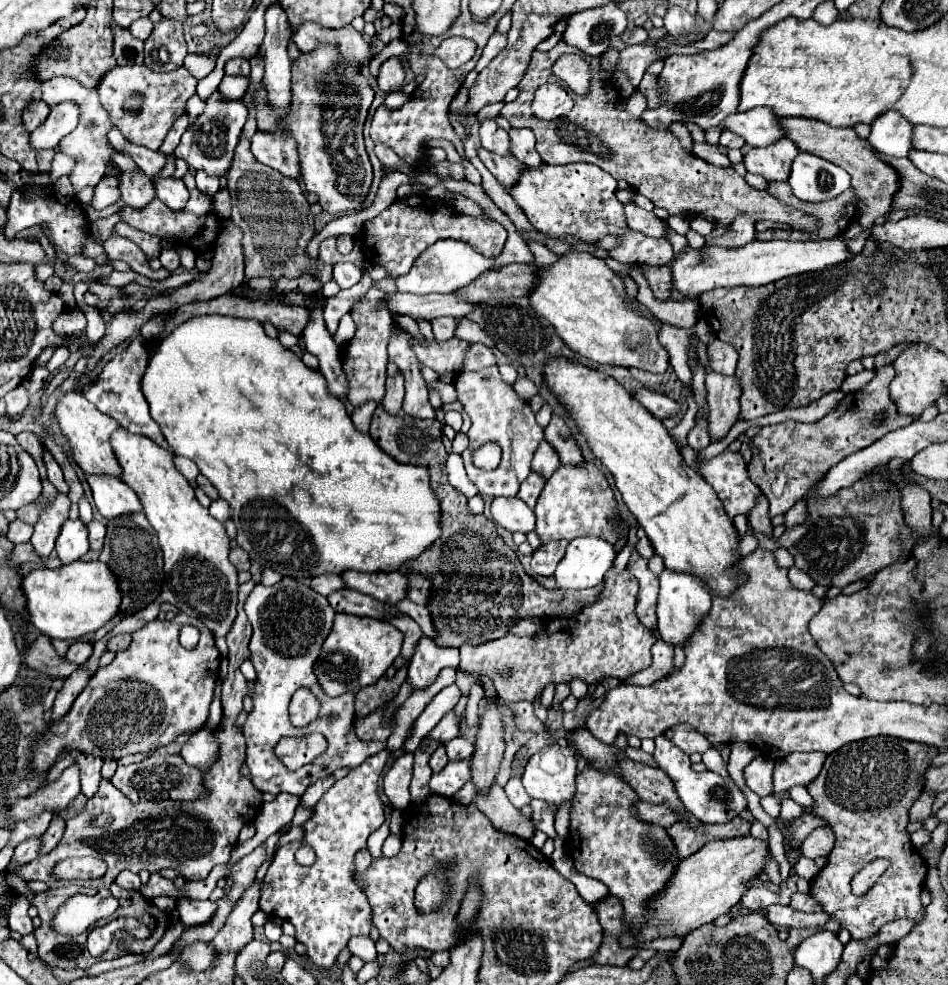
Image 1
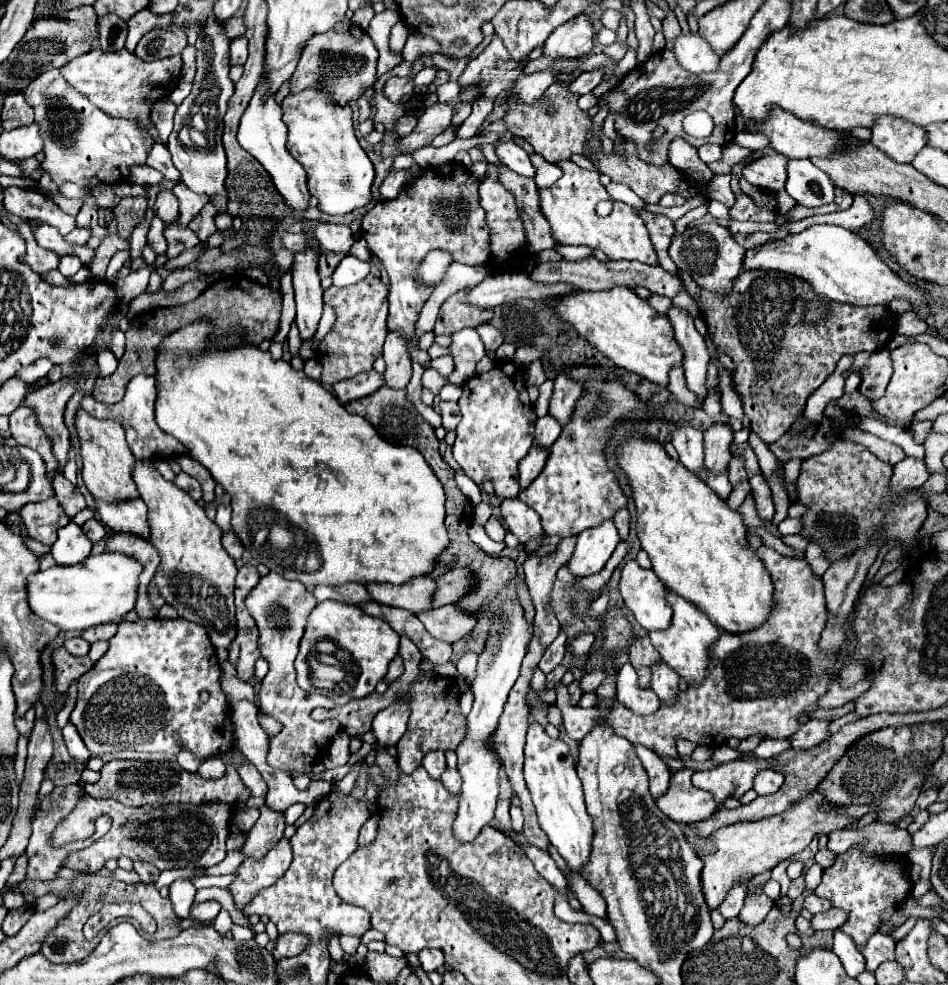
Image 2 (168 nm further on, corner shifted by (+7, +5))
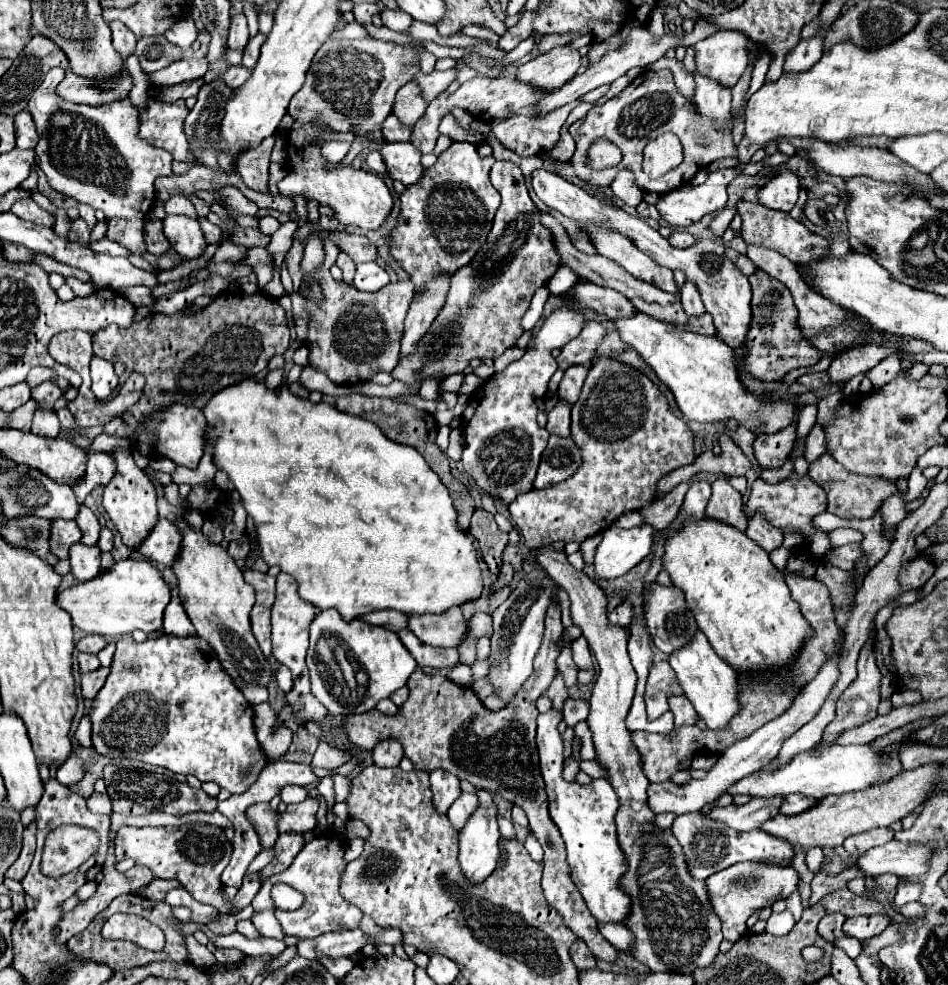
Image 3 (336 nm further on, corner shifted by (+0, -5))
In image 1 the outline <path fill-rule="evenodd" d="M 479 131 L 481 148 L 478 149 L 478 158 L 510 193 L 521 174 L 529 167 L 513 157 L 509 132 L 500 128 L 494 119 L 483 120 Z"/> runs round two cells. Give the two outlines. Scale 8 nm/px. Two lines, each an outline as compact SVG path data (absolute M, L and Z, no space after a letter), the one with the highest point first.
M494 119L480 123L481 147L502 157L513 157L509 132L504 131Z
M482 147L478 149L477 156L482 160L484 166L490 170L491 174L495 176L499 184L509 193L519 181L521 174L529 168L515 157L502 157Z

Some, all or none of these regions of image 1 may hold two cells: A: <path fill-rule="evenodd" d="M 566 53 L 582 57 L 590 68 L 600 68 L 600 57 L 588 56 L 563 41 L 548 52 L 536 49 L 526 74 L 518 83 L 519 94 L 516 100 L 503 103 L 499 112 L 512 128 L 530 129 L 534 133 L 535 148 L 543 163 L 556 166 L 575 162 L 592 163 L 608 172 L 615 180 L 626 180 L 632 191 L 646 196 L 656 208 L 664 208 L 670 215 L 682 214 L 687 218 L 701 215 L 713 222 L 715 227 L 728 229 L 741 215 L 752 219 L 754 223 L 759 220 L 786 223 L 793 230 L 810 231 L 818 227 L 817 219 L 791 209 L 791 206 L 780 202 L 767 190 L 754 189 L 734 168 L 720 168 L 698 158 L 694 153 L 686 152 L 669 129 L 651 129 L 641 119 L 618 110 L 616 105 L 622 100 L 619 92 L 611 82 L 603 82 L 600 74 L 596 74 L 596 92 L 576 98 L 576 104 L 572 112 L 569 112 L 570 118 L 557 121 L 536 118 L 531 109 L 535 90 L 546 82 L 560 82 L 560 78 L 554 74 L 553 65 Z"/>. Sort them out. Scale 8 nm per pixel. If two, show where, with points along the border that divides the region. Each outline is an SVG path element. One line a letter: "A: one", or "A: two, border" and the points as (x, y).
A: one

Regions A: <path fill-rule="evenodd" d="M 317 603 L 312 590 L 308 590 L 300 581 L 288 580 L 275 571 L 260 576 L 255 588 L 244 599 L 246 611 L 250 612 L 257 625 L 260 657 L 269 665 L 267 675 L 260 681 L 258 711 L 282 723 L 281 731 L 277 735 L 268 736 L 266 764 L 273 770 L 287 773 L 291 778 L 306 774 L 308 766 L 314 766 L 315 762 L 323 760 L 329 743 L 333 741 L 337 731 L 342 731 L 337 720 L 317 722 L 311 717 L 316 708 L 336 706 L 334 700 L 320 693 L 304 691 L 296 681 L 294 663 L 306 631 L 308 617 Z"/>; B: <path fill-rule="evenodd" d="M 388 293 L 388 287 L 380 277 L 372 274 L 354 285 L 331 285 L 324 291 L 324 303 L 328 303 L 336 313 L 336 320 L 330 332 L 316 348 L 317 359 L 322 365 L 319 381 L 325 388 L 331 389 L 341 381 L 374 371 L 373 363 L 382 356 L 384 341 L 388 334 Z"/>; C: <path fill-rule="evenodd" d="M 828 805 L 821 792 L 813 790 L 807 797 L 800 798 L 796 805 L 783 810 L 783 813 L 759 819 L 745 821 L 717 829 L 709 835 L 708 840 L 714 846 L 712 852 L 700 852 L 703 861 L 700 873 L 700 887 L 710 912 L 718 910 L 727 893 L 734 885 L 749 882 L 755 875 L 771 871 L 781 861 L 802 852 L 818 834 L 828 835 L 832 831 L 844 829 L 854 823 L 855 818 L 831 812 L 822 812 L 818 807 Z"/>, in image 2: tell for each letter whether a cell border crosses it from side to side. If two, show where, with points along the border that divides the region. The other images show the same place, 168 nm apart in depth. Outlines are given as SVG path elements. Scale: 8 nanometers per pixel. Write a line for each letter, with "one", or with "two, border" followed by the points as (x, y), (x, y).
A: one
B: one
C: one

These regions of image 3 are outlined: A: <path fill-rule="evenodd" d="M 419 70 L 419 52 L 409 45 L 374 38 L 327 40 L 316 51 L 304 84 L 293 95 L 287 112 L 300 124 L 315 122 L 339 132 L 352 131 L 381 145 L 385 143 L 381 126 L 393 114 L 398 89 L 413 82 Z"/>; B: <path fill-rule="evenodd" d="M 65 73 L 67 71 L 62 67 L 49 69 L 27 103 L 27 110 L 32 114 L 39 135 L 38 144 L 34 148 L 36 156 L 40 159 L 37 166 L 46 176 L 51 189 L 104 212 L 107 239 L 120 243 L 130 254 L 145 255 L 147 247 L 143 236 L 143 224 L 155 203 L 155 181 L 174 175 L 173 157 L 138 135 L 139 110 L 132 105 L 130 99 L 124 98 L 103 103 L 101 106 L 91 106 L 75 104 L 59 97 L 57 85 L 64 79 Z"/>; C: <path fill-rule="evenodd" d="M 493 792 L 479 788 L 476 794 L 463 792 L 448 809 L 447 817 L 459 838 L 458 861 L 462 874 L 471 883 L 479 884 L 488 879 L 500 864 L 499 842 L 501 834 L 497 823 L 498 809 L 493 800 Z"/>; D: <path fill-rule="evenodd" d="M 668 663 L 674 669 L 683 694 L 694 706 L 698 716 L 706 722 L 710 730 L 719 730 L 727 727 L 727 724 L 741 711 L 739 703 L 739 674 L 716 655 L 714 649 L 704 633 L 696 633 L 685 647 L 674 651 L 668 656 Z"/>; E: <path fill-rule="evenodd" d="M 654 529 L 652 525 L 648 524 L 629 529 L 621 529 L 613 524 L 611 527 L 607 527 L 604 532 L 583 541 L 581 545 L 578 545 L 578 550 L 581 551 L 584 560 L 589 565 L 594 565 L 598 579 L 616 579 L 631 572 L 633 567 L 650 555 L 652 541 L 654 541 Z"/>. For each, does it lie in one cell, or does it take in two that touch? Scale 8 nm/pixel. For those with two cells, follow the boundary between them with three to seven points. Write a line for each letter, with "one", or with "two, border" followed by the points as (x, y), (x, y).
A: one
B: one
C: two, border (476, 793), (478, 805), (458, 834)
D: one
E: two, border (603, 532), (594, 551), (593, 564)

